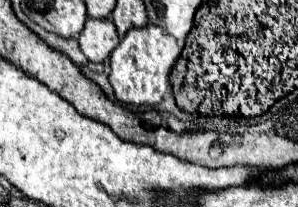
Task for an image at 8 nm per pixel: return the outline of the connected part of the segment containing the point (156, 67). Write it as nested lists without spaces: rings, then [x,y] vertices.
[[[147,24],[143,28],[131,28],[119,46],[111,52],[109,66],[109,82],[113,86],[115,98],[125,104],[133,106],[155,106],[163,100],[163,94],[169,90],[169,72],[175,66],[177,58],[181,54],[181,48],[177,46],[177,40],[157,28],[155,24]]]

